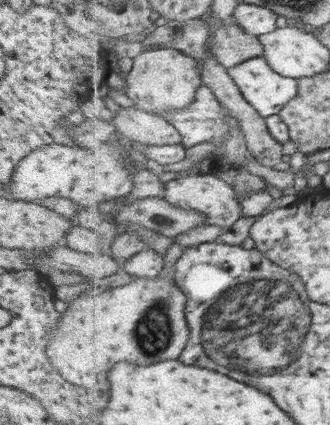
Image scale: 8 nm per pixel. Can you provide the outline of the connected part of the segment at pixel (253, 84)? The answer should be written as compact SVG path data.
M263 56L231 68L228 73L238 84L243 97L265 118L280 114L297 98L299 92L298 81L273 71Z

